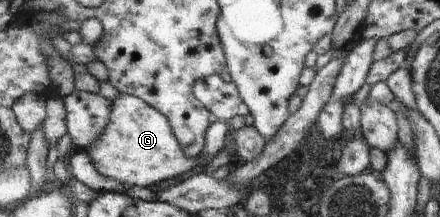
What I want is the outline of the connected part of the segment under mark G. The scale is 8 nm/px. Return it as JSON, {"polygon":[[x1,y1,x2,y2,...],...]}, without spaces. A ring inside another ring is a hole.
{"polygon":[[120,93,111,100,111,116,102,137,91,148,83,148,97,168,109,180,125,186,155,186,165,180,179,178,197,166,196,158,189,158,175,136,170,119,137,95]]}

